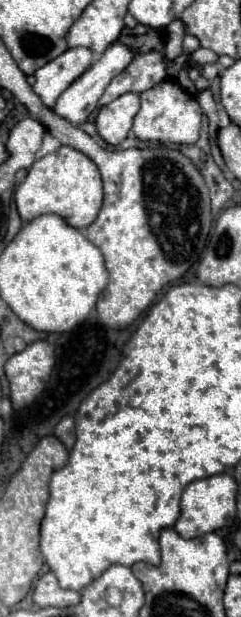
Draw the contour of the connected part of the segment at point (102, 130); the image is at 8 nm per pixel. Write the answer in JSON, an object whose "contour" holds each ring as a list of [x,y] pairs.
{"contour":[[[125,93],[105,105],[97,115],[97,131],[109,145],[119,145],[131,131],[133,119],[139,111],[139,95]]]}

